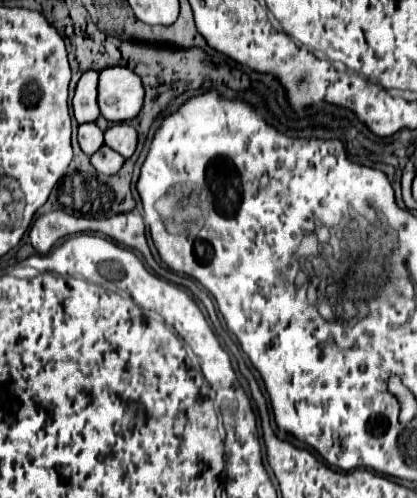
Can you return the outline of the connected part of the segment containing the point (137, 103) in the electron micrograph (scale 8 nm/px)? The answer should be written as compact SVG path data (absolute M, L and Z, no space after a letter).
M113 66L99 72L97 104L101 116L111 122L131 120L143 104L141 78L125 66Z

